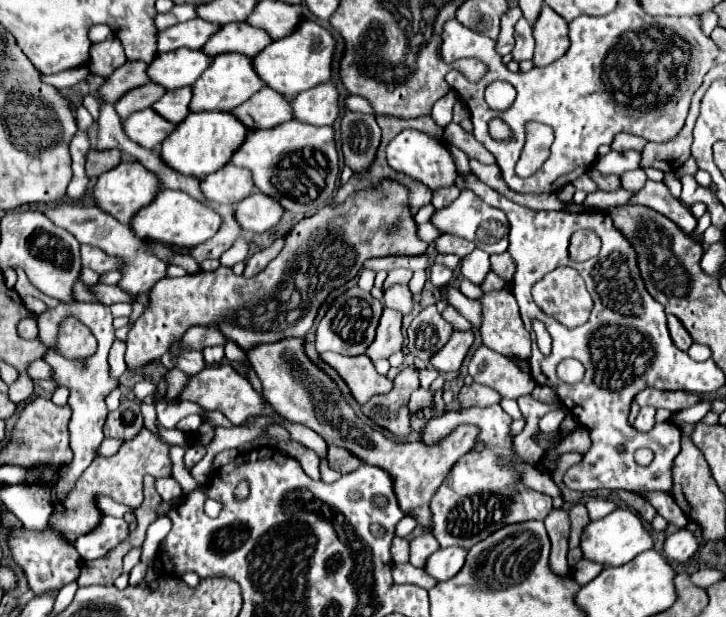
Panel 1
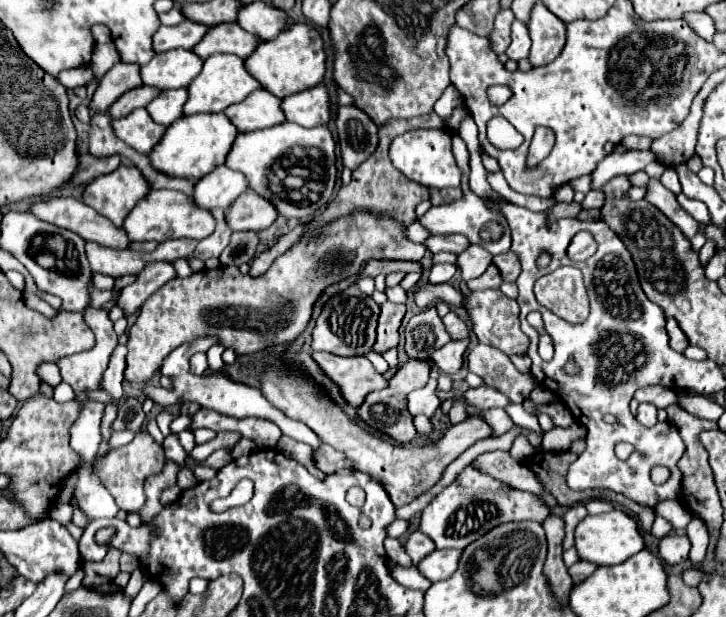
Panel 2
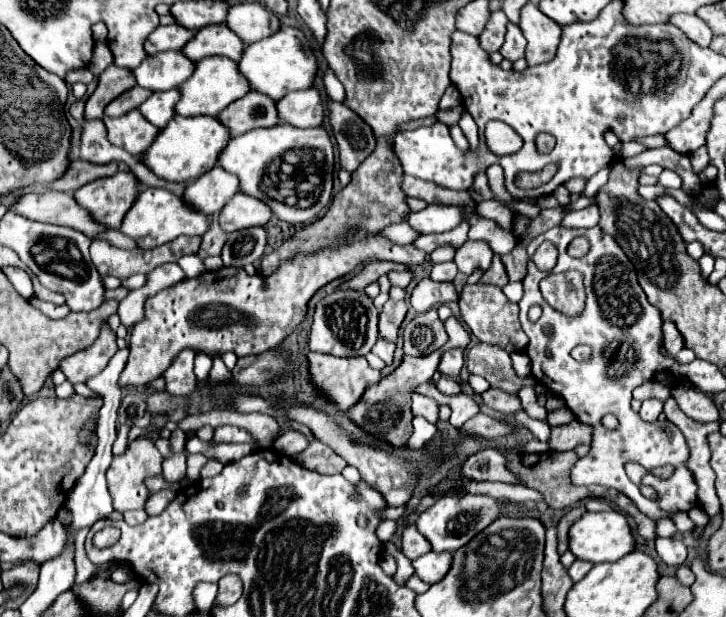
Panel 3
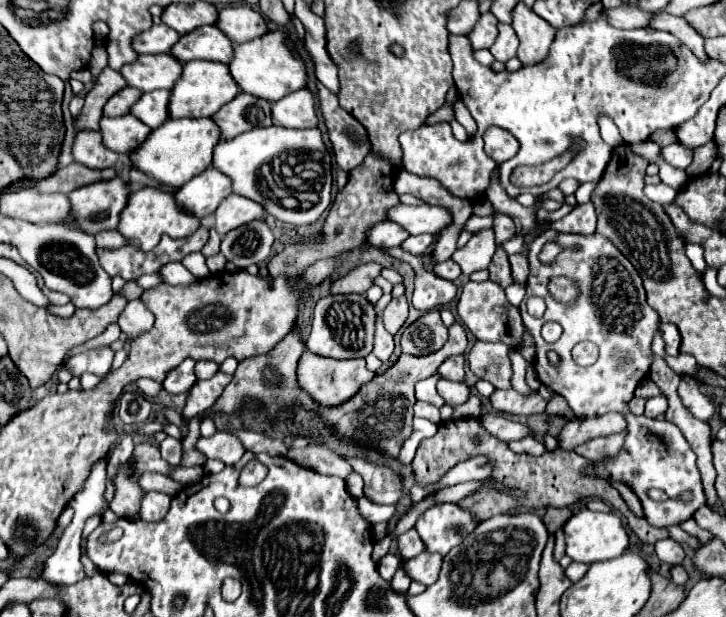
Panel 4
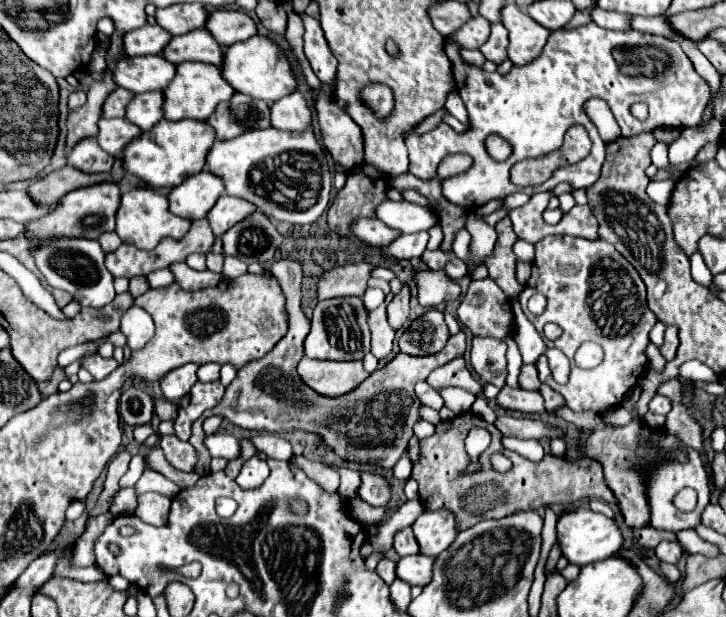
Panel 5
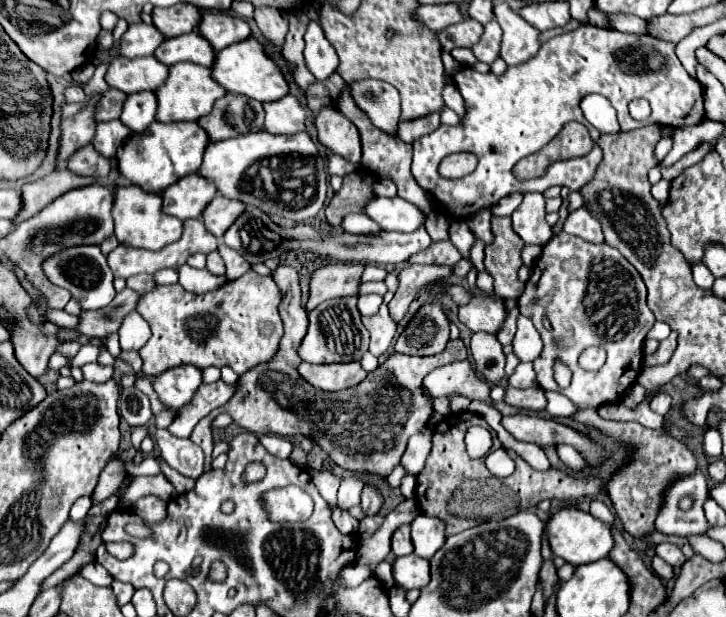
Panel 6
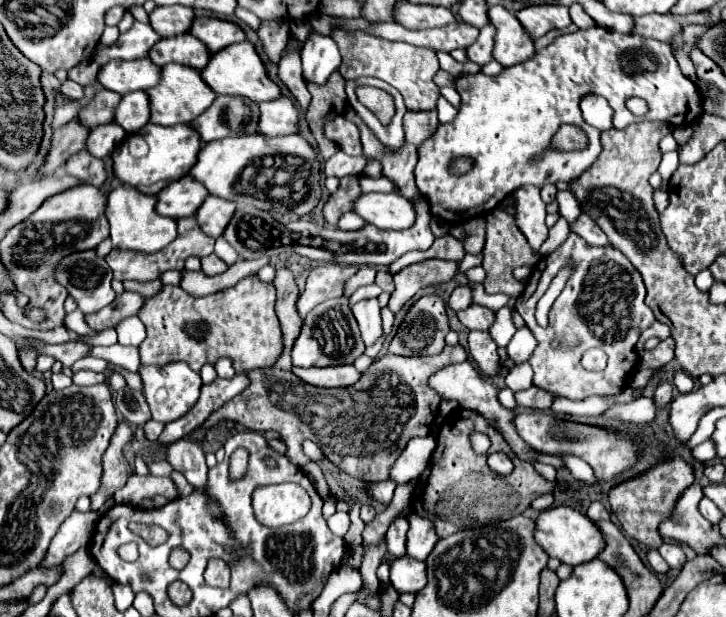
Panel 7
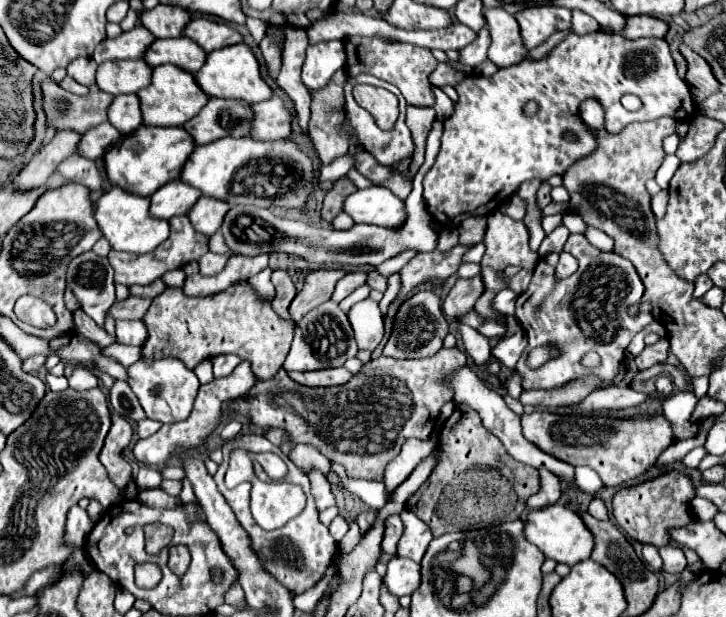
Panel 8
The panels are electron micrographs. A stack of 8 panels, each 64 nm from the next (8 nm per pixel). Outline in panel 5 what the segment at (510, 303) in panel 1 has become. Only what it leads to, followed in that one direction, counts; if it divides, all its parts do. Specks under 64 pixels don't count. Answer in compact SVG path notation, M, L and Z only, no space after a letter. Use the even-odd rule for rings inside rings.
M490 278L470 282L470 288L458 306L458 320L476 336L504 340L508 334L514 334L510 300Z

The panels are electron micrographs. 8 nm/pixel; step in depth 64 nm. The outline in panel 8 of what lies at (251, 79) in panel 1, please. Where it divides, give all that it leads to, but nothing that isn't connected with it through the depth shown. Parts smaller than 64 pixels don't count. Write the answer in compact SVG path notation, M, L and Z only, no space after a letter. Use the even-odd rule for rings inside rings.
M172 64L156 66L152 72L150 86L136 92L136 96L140 100L142 120L146 126L182 126L184 122L194 118L208 102L208 96L198 88L198 84L194 82L194 76Z

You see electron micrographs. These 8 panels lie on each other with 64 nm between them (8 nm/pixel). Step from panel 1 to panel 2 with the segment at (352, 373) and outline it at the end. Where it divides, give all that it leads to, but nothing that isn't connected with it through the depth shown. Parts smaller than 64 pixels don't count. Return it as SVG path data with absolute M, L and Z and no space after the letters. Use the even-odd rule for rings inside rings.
M312 352L312 358L318 362L322 372L340 388L348 406L358 408L368 392L386 388L388 384L382 374L376 372L374 366L366 360L366 356L342 358L328 352Z

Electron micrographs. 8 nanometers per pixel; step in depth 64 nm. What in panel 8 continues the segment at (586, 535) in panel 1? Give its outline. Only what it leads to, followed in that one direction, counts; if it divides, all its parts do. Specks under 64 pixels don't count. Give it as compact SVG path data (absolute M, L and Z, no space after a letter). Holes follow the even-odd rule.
M552 504L552 506L540 508L540 510L526 512L526 516L524 516L524 538L530 544L538 546L546 558L552 558L552 560L568 564L568 566L574 566L580 560L590 558L590 552L594 546L592 534L584 526L584 522L580 520L580 516L574 510L570 510L568 506L560 506L560 504Z

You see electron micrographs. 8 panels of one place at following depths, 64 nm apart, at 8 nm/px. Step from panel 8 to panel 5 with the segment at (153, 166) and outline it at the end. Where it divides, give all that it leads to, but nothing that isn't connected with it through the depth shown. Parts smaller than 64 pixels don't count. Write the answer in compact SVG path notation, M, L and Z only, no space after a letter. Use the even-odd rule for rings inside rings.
M160 120L152 130L142 132L132 144L122 150L122 162L126 174L140 178L144 184L152 188L174 188L182 184L192 174L202 172L204 156L214 142L214 132L204 122L198 120L178 120L166 122Z

